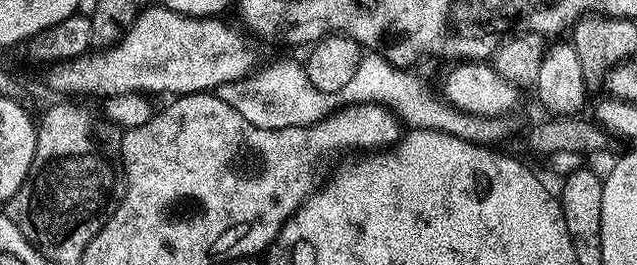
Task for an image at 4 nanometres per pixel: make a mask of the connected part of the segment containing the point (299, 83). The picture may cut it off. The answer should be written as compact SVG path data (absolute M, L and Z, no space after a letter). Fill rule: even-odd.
M380 53L363 54L356 73L352 73L352 81L348 81L348 85L344 85L344 89L336 94L316 89L316 85L308 81L306 68L301 62L260 67L243 79L225 83L220 89L222 99L228 101L228 105L240 113L240 117L252 121L252 125L260 129L307 127L339 110L340 104L374 104L393 112L410 129L443 131L469 143L483 145L498 145L502 139L502 115L477 115L454 106L442 98L439 92L437 95L432 88L425 87L420 80L401 71L400 66L388 63Z

